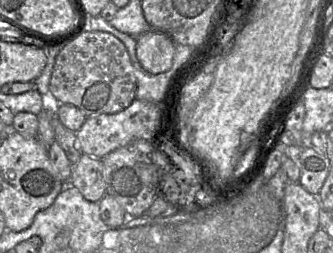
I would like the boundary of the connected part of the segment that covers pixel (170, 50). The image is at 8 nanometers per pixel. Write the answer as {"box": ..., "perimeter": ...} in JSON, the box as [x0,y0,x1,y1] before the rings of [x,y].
{"box":[135,29,176,75],"perimeter":[[[150,29],[135,38],[137,58],[147,72],[156,75],[171,68],[176,43],[167,34]]]}

